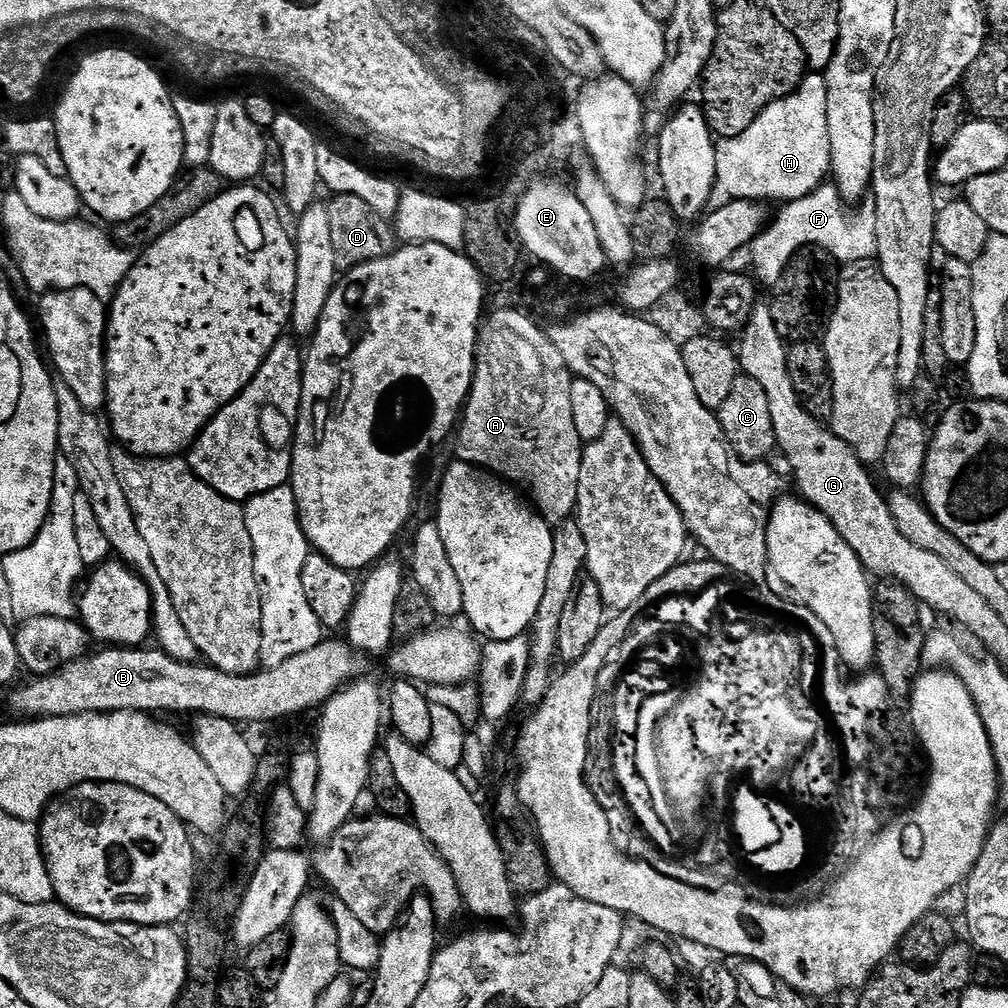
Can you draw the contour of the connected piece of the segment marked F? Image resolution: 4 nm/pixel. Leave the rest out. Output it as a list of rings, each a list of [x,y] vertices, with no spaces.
[[[823,184],[810,195],[789,201],[783,208],[785,209],[777,218],[775,215],[771,224],[748,248],[754,268],[753,275],[762,286],[764,284],[766,288],[775,287],[785,272],[785,266],[795,259],[800,248],[824,248],[841,266],[868,262],[875,257],[876,214],[871,203],[861,203],[860,212],[854,213],[851,220],[844,209],[847,208],[845,201],[842,200],[836,186]]]

